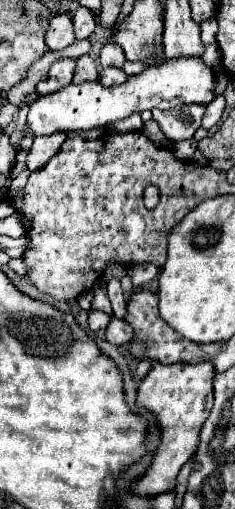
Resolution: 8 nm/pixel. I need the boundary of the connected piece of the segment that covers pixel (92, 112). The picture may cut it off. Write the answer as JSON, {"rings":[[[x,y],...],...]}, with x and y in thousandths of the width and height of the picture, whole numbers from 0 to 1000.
{"rings":[[[740,114],[672,130],[613,134],[596,145],[553,149],[528,165],[451,173],[426,161],[289,165],[281,173],[162,189],[119,216],[119,251],[170,263],[298,259],[298,255],[383,255],[443,251],[468,240],[545,232],[570,220],[613,216],[715,216],[766,204],[894,204],[919,193],[919,153],[860,114]]]}

